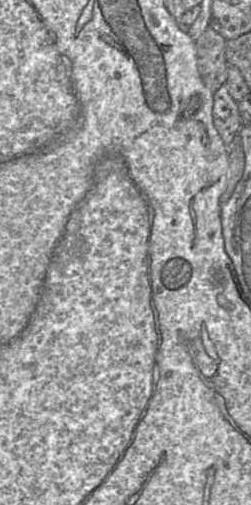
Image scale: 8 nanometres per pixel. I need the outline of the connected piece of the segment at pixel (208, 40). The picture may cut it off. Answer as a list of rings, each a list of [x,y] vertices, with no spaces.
[[[209,25],[195,45],[199,74],[205,86],[214,94],[228,77],[226,40]]]

